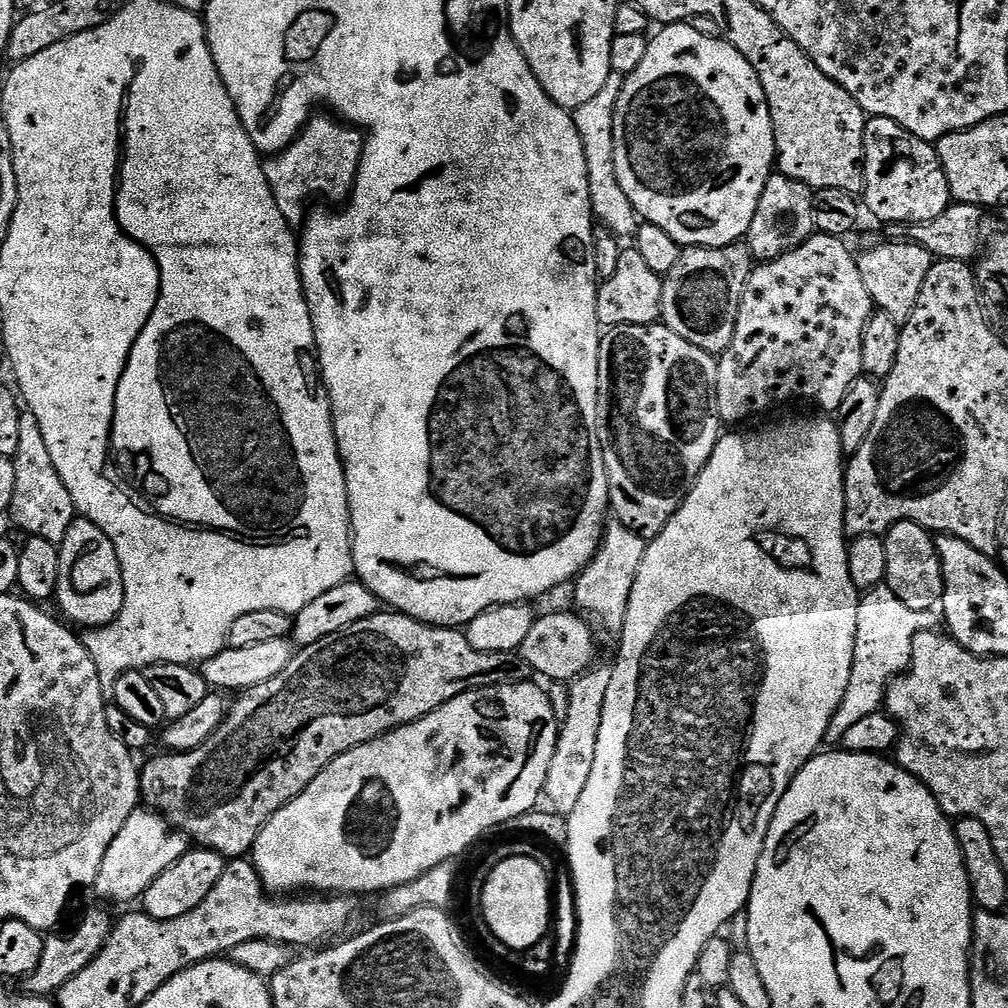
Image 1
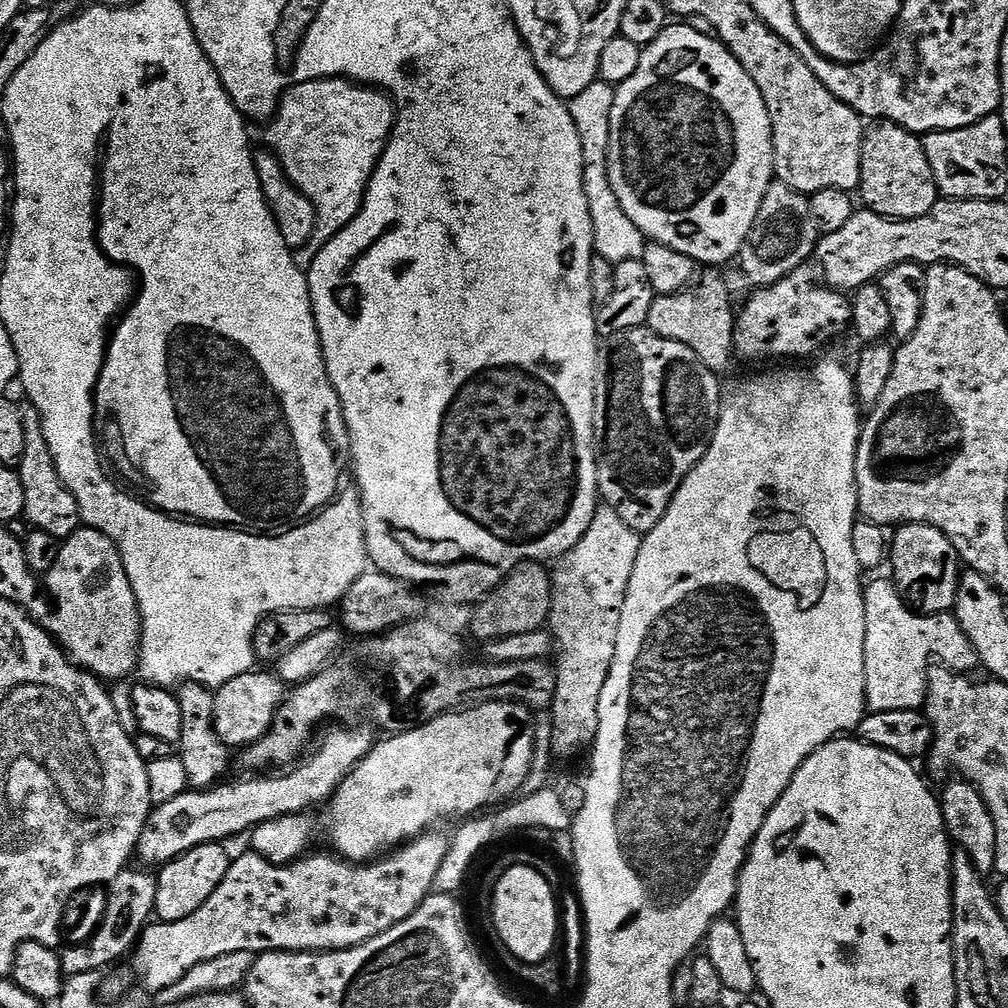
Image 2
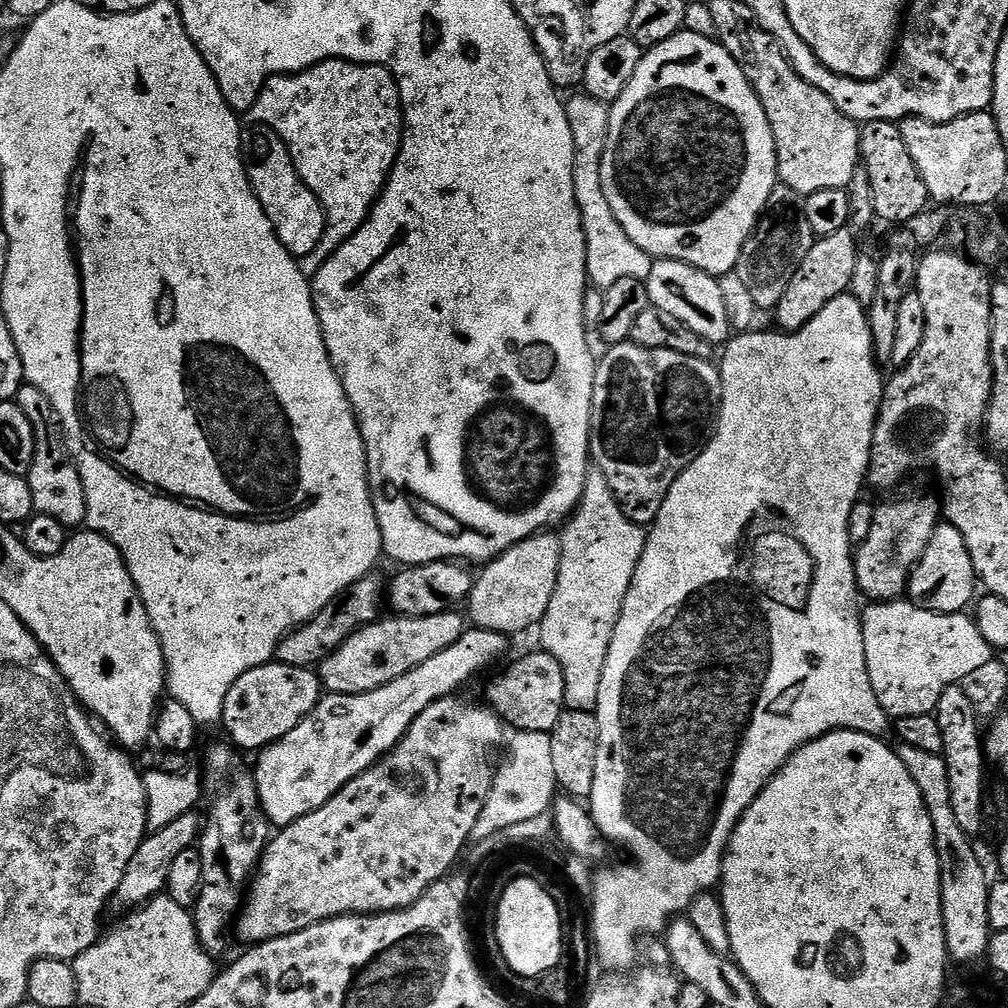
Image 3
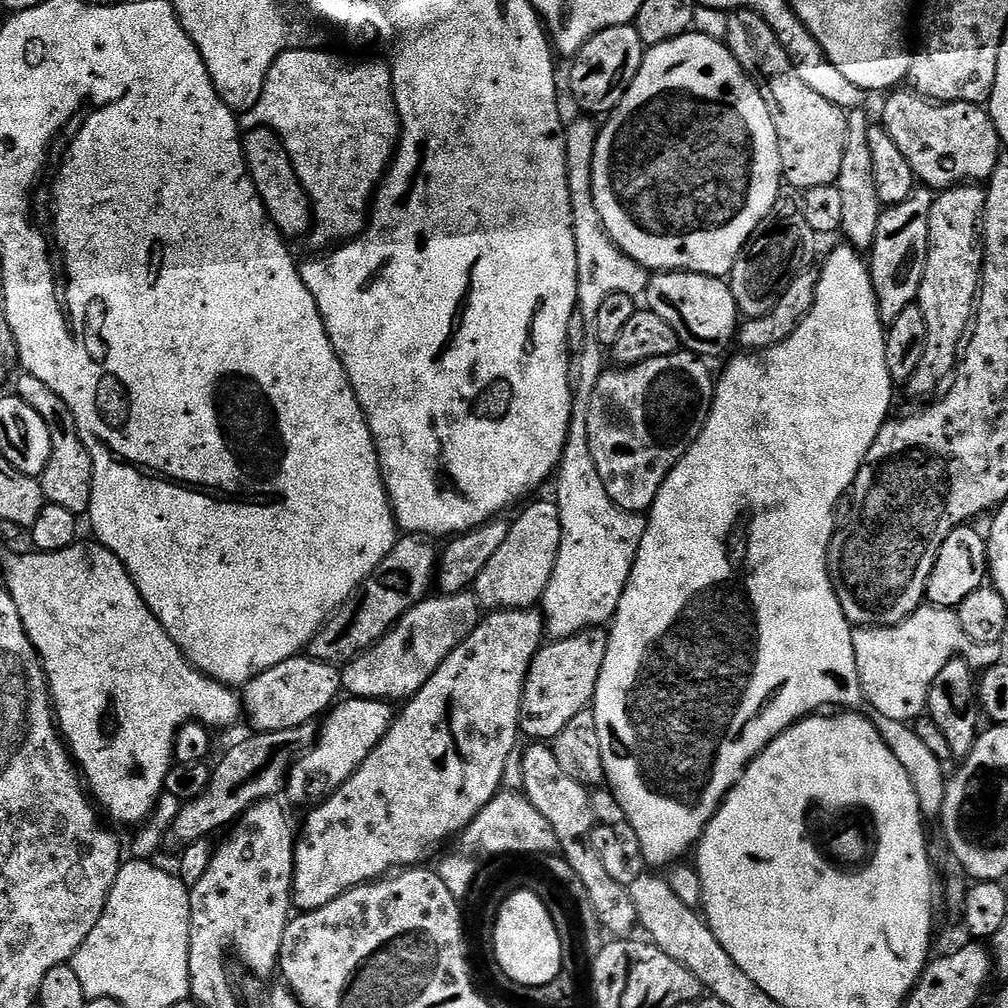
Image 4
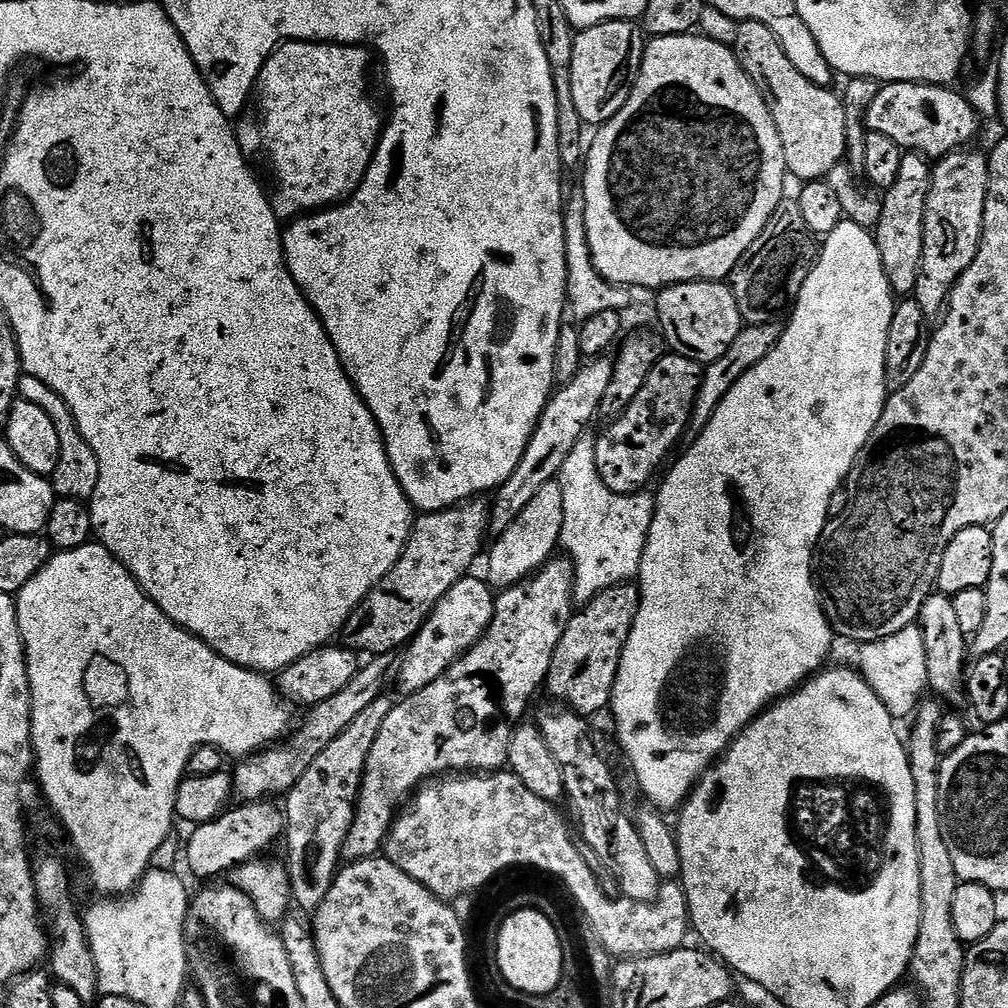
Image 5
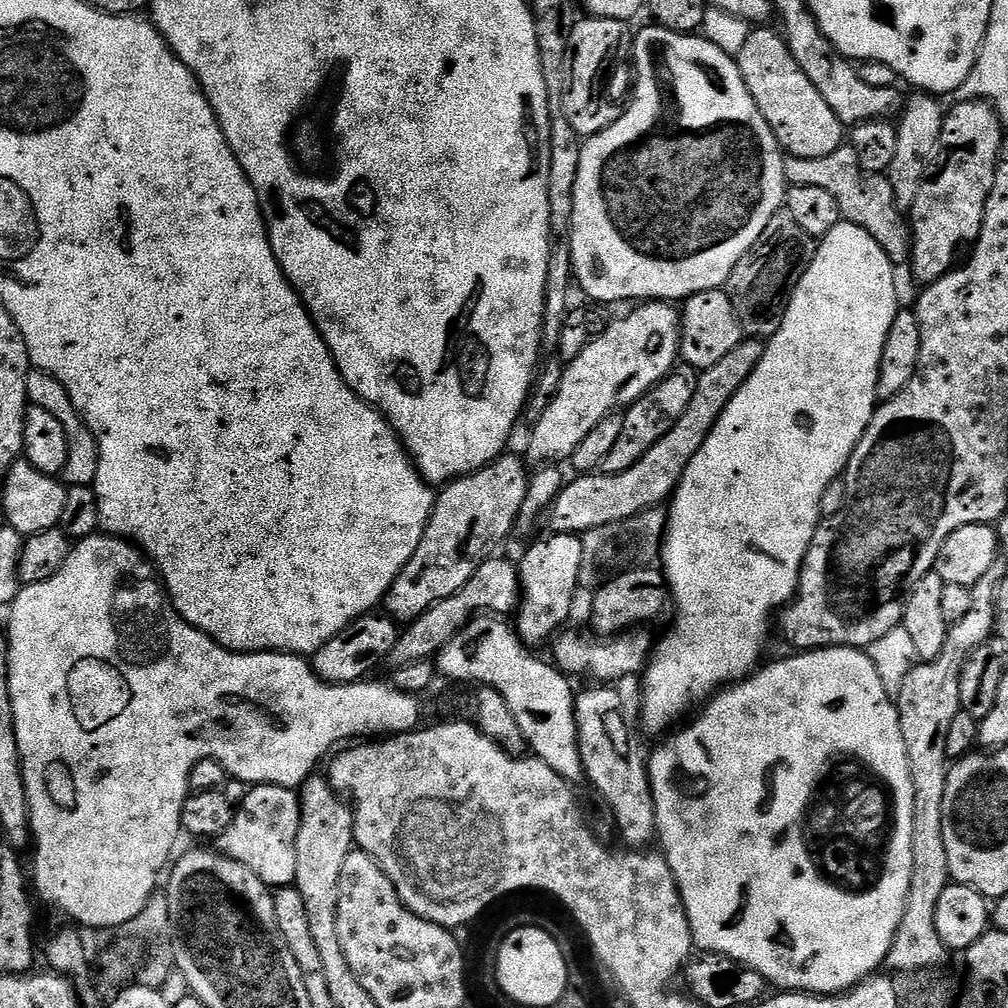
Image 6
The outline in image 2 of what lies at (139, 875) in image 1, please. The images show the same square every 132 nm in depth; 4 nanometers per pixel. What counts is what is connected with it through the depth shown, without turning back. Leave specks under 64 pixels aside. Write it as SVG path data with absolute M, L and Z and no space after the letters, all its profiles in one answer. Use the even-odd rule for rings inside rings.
M336 726L333 732L328 732L324 737L319 737L318 743L297 763L287 769L283 774L260 774L255 778L244 778L241 784L228 785L228 782L221 783L211 790L187 790L172 801L165 804L158 804L153 807L151 816L148 817L148 826L144 829L142 838L138 845L138 860L144 866L156 864L163 866L172 860L177 860L182 854L194 850L194 846L211 844L213 842L228 842L231 836L239 832L247 833L249 830L265 824L271 820L281 820L283 816L299 816L307 813L307 808L315 804L323 805L331 800L332 795L340 788L342 781L354 771L360 764L362 758L373 746L373 733L368 730L361 730L359 727Z

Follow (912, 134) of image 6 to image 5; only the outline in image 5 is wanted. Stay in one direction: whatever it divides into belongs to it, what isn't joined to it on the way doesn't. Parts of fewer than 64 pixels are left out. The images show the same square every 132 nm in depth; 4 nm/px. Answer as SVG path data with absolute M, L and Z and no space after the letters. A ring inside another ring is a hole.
M916 152L907 153L902 158L902 167L898 169L898 179L894 181L894 186L887 188L882 196L882 218L878 218L874 235L882 258L882 270L886 270L886 278L890 282L893 293L900 298L908 298L915 293L916 283L920 277L920 267L924 257L922 238L926 218L926 198L932 189L932 169L933 165L925 157Z

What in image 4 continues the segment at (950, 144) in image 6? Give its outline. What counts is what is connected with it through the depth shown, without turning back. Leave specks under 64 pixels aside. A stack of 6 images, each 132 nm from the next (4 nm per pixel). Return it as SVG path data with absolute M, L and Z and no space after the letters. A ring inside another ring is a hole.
M975 183L943 189L932 201L926 270L922 274L918 301L922 314L926 314L926 354L922 354L922 362L918 362L918 370L914 370L914 374L907 382L906 391L912 396L930 395L944 379L947 381L953 375L958 363L958 349L974 319L976 301L980 294L980 275L984 272L985 210L986 191Z

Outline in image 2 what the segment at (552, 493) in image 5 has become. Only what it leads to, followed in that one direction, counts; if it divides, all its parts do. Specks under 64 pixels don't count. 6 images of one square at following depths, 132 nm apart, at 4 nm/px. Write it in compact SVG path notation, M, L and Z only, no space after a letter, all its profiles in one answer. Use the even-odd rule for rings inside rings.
M524 566L507 576L500 585L475 605L472 632L480 642L510 638L516 634L539 632L552 613L552 578L544 566Z

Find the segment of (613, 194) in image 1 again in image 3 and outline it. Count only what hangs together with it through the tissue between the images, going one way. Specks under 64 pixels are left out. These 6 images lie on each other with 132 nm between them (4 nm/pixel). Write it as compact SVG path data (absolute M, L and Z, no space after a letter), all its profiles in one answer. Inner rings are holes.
M579 95L566 100L564 113L570 122L570 134L574 134L574 198L578 198L578 210L582 214L582 226L586 234L588 279L591 287L601 290L614 286L614 282L621 278L647 281L653 257L630 242L630 234L626 234L626 230L622 230L622 222L614 218L606 190L602 190L602 154L606 150L606 138L610 130L609 105L594 96Z

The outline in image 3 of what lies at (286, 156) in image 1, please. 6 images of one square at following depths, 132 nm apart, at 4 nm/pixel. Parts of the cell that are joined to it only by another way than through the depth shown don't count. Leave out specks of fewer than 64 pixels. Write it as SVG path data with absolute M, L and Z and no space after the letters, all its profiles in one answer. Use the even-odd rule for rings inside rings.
M324 60L304 72L272 76L264 84L246 116L253 125L272 127L281 135L302 182L314 192L324 208L325 233L317 248L298 260L304 276L316 276L327 260L368 221L368 215L380 199L384 185L388 183L388 175L396 165L400 143L404 140L404 107L400 104L400 88L396 84L396 77L380 64Z

